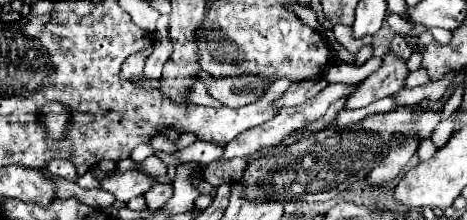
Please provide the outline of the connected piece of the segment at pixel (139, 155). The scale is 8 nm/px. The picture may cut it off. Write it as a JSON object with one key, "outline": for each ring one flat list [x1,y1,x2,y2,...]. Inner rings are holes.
{"outline":[[143,143,134,148,130,158,136,162,141,162,149,155,156,155,156,150,150,144]]}

